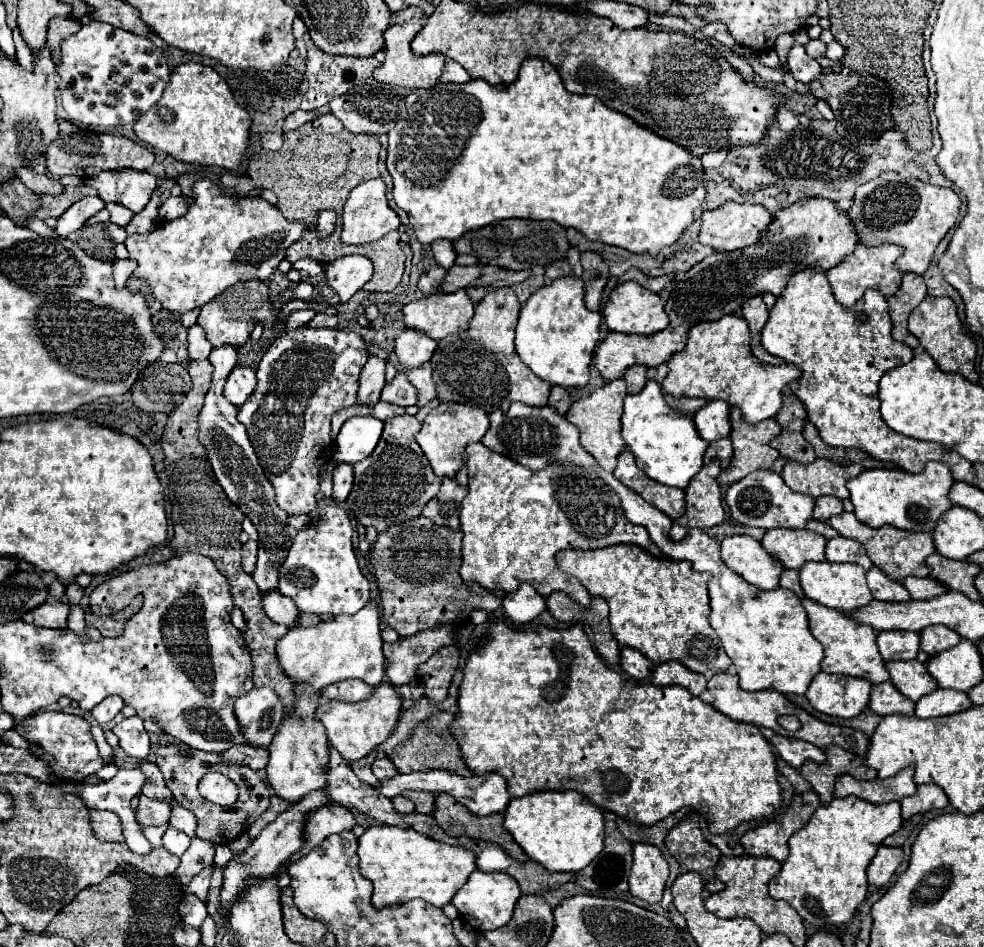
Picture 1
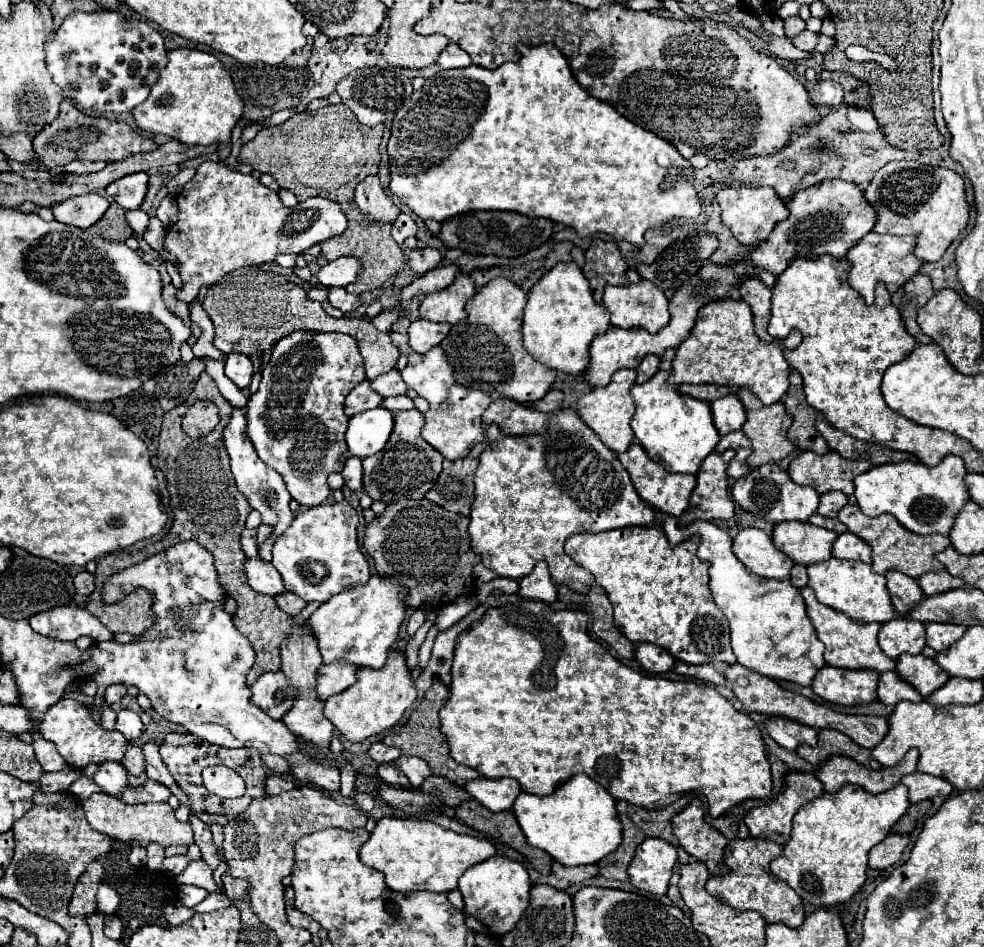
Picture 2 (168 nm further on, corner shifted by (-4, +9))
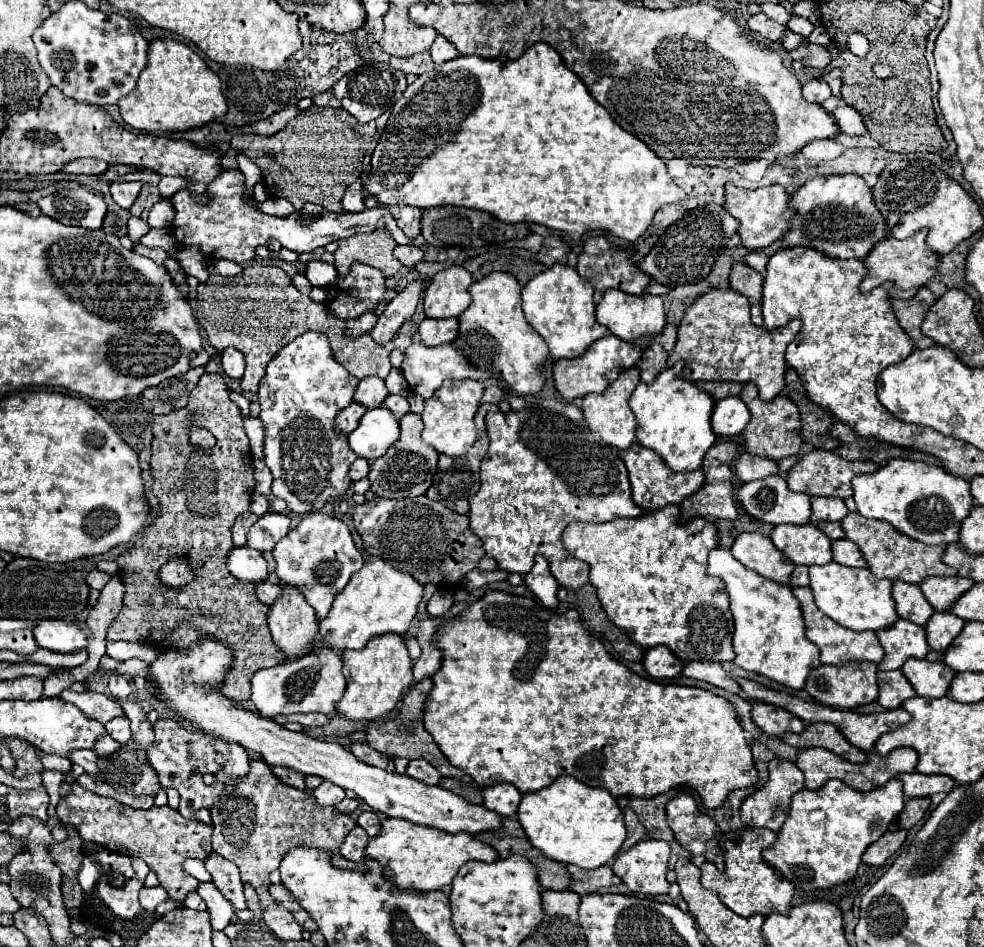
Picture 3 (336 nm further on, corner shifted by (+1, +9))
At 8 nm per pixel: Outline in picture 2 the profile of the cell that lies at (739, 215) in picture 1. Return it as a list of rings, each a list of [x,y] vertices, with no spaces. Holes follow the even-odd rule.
[[[724,187],[722,191],[718,191],[716,195],[720,209],[722,209],[722,221],[724,225],[734,233],[734,237],[748,247],[756,247],[758,243],[766,241],[768,235],[772,233],[774,225],[784,221],[790,213],[786,203],[778,197],[778,193],[772,187]]]

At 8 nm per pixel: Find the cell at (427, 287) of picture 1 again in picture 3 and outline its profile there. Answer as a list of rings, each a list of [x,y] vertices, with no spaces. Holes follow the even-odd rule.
[[[397,245],[395,247],[395,257],[405,265],[405,267],[415,267],[417,263],[423,261],[423,251],[417,245]]]

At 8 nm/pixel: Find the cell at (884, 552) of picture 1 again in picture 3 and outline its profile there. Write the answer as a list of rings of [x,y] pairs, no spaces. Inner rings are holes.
[[[857,511],[847,513],[843,517],[841,525],[845,529],[847,539],[853,541],[861,549],[871,573],[877,579],[891,579],[891,581],[901,579],[907,583],[921,583],[925,577],[931,577],[931,575],[957,575],[957,571],[953,567],[947,567],[941,561],[941,553],[945,551],[945,545],[933,545],[933,547],[923,545],[921,541],[915,541],[911,537],[903,537],[903,533],[899,533],[897,529],[893,529],[885,521],[865,519]]]

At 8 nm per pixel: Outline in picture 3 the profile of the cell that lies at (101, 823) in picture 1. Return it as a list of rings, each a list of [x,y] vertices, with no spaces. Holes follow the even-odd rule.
[[[73,783],[71,793],[59,801],[57,817],[59,821],[73,825],[83,841],[99,843],[115,853],[123,853],[129,857],[141,857],[157,873],[159,885],[165,887],[169,897],[177,901],[183,901],[189,891],[197,889],[197,879],[181,869],[181,861],[187,857],[205,859],[211,853],[211,825],[199,823],[195,819],[185,819],[169,805],[153,805],[147,811],[131,809],[113,799],[99,797],[89,789],[79,787],[77,783]]]

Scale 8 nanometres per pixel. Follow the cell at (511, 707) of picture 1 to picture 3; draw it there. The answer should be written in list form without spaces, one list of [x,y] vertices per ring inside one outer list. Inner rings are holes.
[[[487,591],[479,601],[469,605],[461,615],[445,621],[439,627],[433,641],[439,649],[443,649],[443,663],[441,663],[441,669],[433,675],[433,689],[425,703],[425,719],[423,719],[425,729],[433,735],[435,743],[445,753],[449,763],[463,769],[481,787],[507,781],[507,783],[513,783],[521,793],[533,793],[551,785],[559,775],[573,775],[589,787],[607,789],[615,799],[617,797],[647,799],[647,797],[667,793],[669,789],[675,789],[675,787],[691,787],[699,793],[707,809],[717,809],[727,801],[727,795],[731,791],[751,787],[759,779],[759,773],[753,765],[751,747],[745,739],[745,731],[737,719],[733,705],[725,697],[717,697],[715,693],[697,689],[697,687],[657,683],[653,679],[639,677],[637,673],[629,671],[623,663],[613,659],[597,637],[585,631],[581,617],[575,609],[569,609],[559,615],[551,609],[545,609],[533,597],[517,597],[503,591]]]

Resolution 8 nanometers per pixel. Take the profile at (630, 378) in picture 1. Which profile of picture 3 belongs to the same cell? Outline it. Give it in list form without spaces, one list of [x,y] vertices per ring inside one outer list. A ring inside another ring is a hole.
[[[657,343],[649,345],[645,349],[641,361],[637,363],[637,369],[641,371],[641,381],[643,383],[651,383],[665,367],[667,367],[667,353]]]

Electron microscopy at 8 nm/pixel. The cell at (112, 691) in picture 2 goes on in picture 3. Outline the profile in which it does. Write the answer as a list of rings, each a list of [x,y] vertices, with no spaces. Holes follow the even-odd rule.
[[[113,673],[109,677],[109,691],[111,691],[111,695],[115,699],[127,699],[133,693],[133,687],[131,687],[131,683],[123,675]]]

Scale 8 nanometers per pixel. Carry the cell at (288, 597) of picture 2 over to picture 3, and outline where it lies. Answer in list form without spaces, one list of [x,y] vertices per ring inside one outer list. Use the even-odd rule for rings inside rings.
[[[263,581],[263,583],[255,585],[255,589],[257,589],[257,597],[267,605],[273,605],[273,601],[277,601],[277,597],[281,593],[281,585],[271,583],[271,581]]]

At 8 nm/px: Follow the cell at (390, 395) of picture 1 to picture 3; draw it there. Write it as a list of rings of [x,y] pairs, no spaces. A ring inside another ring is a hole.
[[[365,377],[365,379],[359,381],[353,399],[357,403],[365,405],[367,409],[371,409],[371,407],[381,407],[387,395],[389,395],[389,391],[387,391],[383,379],[379,379],[379,377]]]

